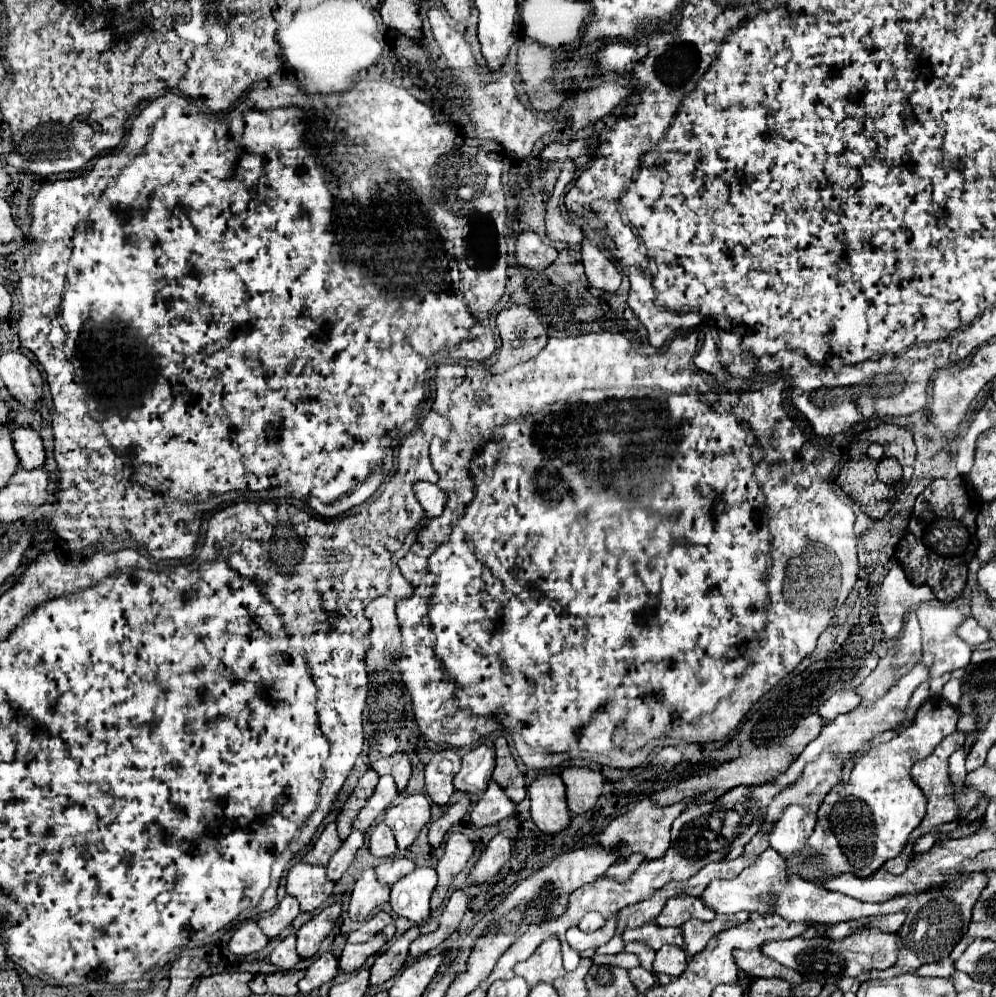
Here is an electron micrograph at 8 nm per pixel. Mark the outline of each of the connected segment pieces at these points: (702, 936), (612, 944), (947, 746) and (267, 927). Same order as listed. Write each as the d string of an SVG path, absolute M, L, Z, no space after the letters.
M716 915L716 919L712 919L712 921L698 921L698 919L686 921L682 925L686 953L690 957L698 955L698 951L706 949L708 941L714 937L714 933L718 933L722 929L730 929L738 923L740 923L738 915Z
M615 934L615 936L604 945L604 947L598 947L596 953L618 953L618 951L622 951L622 947L624 947L622 936Z
M954 731L952 735L948 735L948 737L936 747L936 751L934 751L930 757L926 757L926 759L914 763L914 767L912 767L912 781L914 781L914 783L922 789L922 793L926 795L926 815L920 825L910 834L908 845L906 845L906 849L902 851L902 855L900 855L898 859L890 859L890 861L886 861L884 869L886 869L888 873L892 873L892 875L900 875L900 873L906 871L906 867L908 867L912 855L914 855L914 851L912 851L912 847L914 847L914 837L927 833L938 833L938 827L940 827L940 825L958 819L960 809L958 809L958 803L956 803L956 799L954 799L956 789L954 789L954 783L950 781L950 773L948 773L948 757L950 757L956 749L960 749L960 747L964 745L964 737L966 737L966 735L964 735L962 731Z
M286 895L286 897L278 903L278 907L276 907L274 911L270 911L270 913L264 915L264 917L260 917L256 923L260 925L260 929L264 931L264 935L266 935L268 939L272 939L272 937L280 935L280 933L296 919L298 913L300 913L298 899Z

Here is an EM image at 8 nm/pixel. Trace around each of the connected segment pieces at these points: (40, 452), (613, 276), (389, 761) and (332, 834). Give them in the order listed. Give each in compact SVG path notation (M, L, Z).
M18 425L12 431L14 449L24 469L36 469L44 465L44 447L38 431L28 425Z
M588 239L582 241L582 263L592 287L614 293L620 287L620 273L614 263Z
M398 753L394 757L384 757L372 763L372 769L378 775L392 775L396 781L398 791L404 791L408 779L410 779L410 759L408 753Z
M328 823L328 825L324 827L322 835L318 837L318 841L312 845L312 849L304 855L304 861L306 861L306 863L326 865L340 845L342 845L342 841L340 841L340 837L338 837L338 833L336 833L336 823Z

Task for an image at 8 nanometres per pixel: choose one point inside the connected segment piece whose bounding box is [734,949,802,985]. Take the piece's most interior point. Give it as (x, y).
(754, 963)

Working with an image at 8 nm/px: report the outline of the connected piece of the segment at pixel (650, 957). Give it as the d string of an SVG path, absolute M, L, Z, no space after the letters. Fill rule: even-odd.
M628 943L626 947L624 947L624 951L626 953L634 953L634 955L638 955L638 959L640 959L640 967L644 967L644 969L648 969L648 971L652 971L654 973L654 969L652 969L652 961L654 961L654 951L648 947L648 945L644 945L644 943Z

